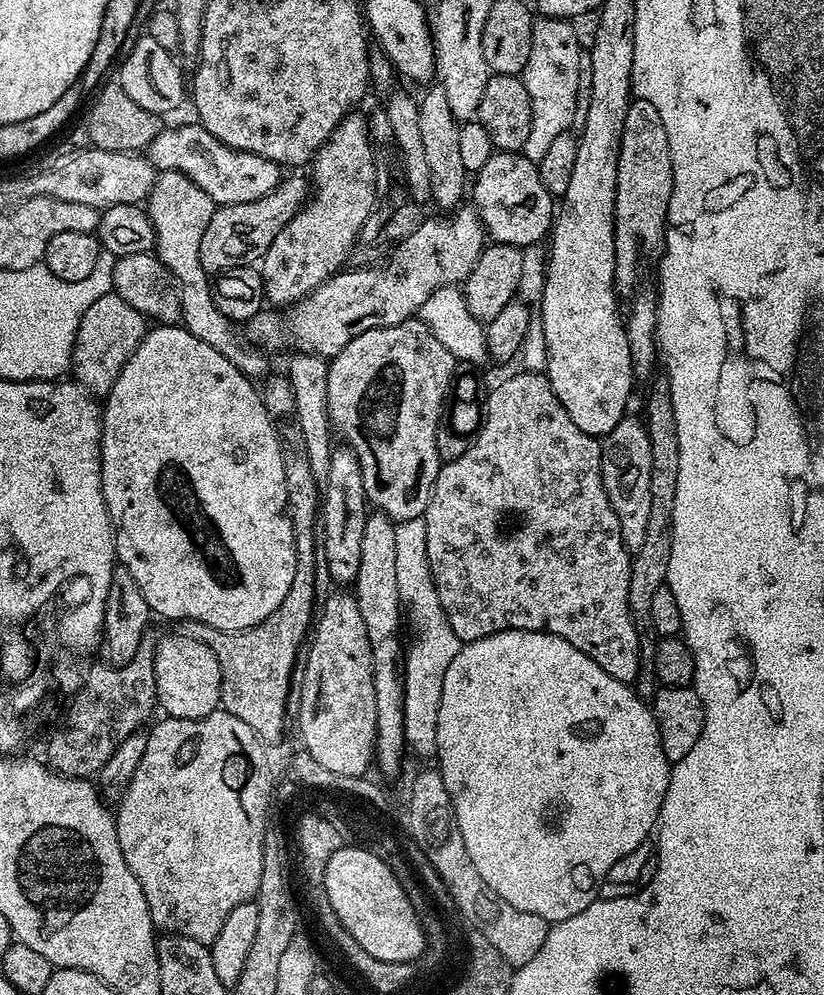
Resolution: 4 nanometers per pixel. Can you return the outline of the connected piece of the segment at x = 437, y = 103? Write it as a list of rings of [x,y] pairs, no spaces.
[[[441,86],[429,87],[424,97],[419,97],[418,126],[422,129],[422,142],[426,145],[426,159],[430,165],[431,203],[440,208],[455,210],[461,207],[466,189],[470,184],[470,174],[466,166],[462,166],[459,134],[461,121],[457,120],[454,110],[450,110],[450,101],[446,98],[446,90]]]

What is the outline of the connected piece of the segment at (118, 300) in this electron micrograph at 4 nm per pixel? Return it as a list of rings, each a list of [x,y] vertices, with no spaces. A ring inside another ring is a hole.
[[[115,291],[98,298],[98,302],[94,302],[94,306],[90,306],[86,314],[82,314],[82,322],[78,326],[78,334],[72,347],[71,371],[76,372],[75,383],[81,384],[94,397],[107,397],[114,382],[118,382],[118,374],[122,374],[126,362],[142,342],[149,327],[146,317]]]

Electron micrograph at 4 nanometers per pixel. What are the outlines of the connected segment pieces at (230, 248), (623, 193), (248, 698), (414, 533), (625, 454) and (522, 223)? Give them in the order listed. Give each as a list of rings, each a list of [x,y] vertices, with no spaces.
[[[307,175],[304,176],[281,179],[279,186],[266,198],[217,207],[210,218],[210,226],[206,226],[206,234],[202,234],[200,257],[205,270],[210,274],[219,274],[229,272],[231,268],[247,268],[260,262],[278,232],[308,203],[310,180]]]
[[[633,99],[622,130],[622,146],[618,154],[618,186],[616,187],[616,286],[621,293],[637,287],[636,267],[640,264],[640,244],[659,245],[668,227],[668,207],[674,186],[674,170],[670,162],[670,142],[666,142],[666,126],[658,118],[658,110],[650,102]]]
[[[289,451],[284,457],[284,465],[288,511],[296,534],[296,573],[286,598],[282,598],[282,606],[278,606],[270,618],[241,632],[223,632],[197,620],[185,620],[178,628],[179,635],[189,636],[212,648],[222,670],[223,711],[234,714],[234,718],[242,718],[242,722],[246,722],[256,737],[268,746],[278,743],[284,736],[284,727],[288,724],[288,691],[291,688],[293,691],[294,688],[292,671],[295,668],[297,671],[302,649],[309,639],[318,612],[318,597],[314,586],[318,536],[317,533],[316,536],[312,533],[312,526],[314,530],[322,503],[322,492],[303,451]]]
[[[423,516],[413,520],[401,520],[396,524],[395,556],[396,572],[398,574],[398,590],[403,607],[412,615],[412,628],[416,631],[416,637],[407,649],[404,658],[404,742],[409,753],[416,756],[435,757],[438,746],[438,706],[442,702],[442,681],[446,678],[446,670],[450,670],[450,662],[458,654],[462,642],[458,634],[450,626],[446,614],[442,610],[442,602],[438,598],[436,583],[430,570],[430,558],[426,554],[426,522]]]
[[[624,415],[600,440],[600,469],[602,484],[608,495],[614,514],[618,514],[618,524],[622,538],[629,553],[642,550],[642,541],[646,539],[646,526],[650,519],[650,454],[652,443],[648,425],[639,415]]]
[[[497,151],[490,162],[475,173],[470,200],[480,214],[485,233],[498,244],[513,244],[521,250],[539,245],[554,223],[554,197],[542,182],[537,161],[523,154]]]

